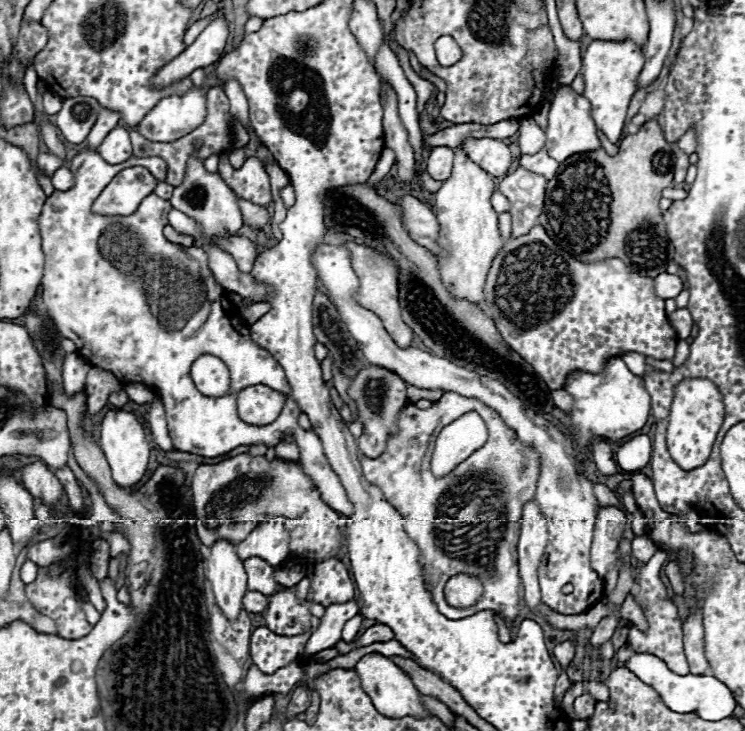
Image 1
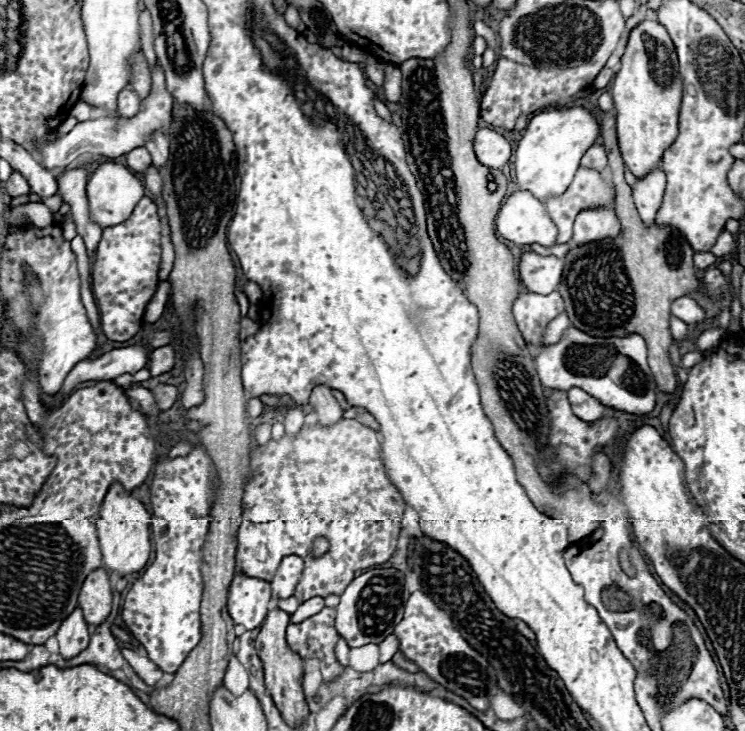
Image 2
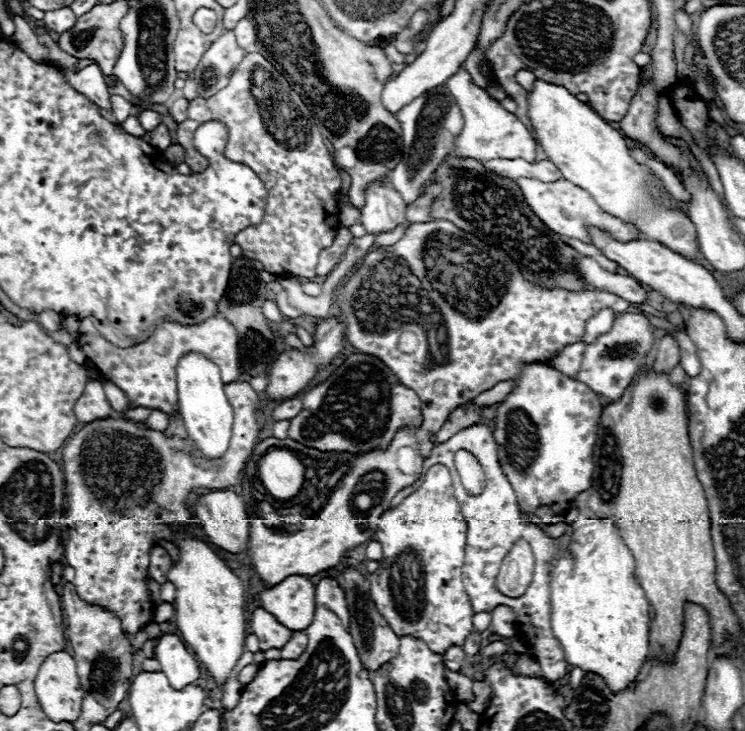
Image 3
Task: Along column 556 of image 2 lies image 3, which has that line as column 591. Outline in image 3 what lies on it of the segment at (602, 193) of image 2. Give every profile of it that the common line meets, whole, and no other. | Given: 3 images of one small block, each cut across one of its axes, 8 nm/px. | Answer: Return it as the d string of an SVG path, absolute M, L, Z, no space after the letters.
M518 178L516 182L518 182L518 186L522 188L524 198L526 198L526 202L530 204L530 208L534 210L534 214L536 214L542 222L546 222L546 226L550 226L550 230L556 232L556 234L570 236L570 238L578 238L578 240L588 242L588 244L592 242L590 232L588 232L588 226L596 226L596 228L600 228L600 230L606 230L606 232L610 232L610 234L612 234L616 240L620 240L620 242L638 240L638 238L642 236L640 232L632 230L632 226L630 226L628 222L624 222L624 220L620 220L620 218L610 216L608 212L604 212L604 210L592 200L592 196L590 196L586 190L576 188L572 182L568 182L568 180L564 180L564 178L558 180L558 182L550 182L550 184L538 182L538 180L532 180L532 178Z

